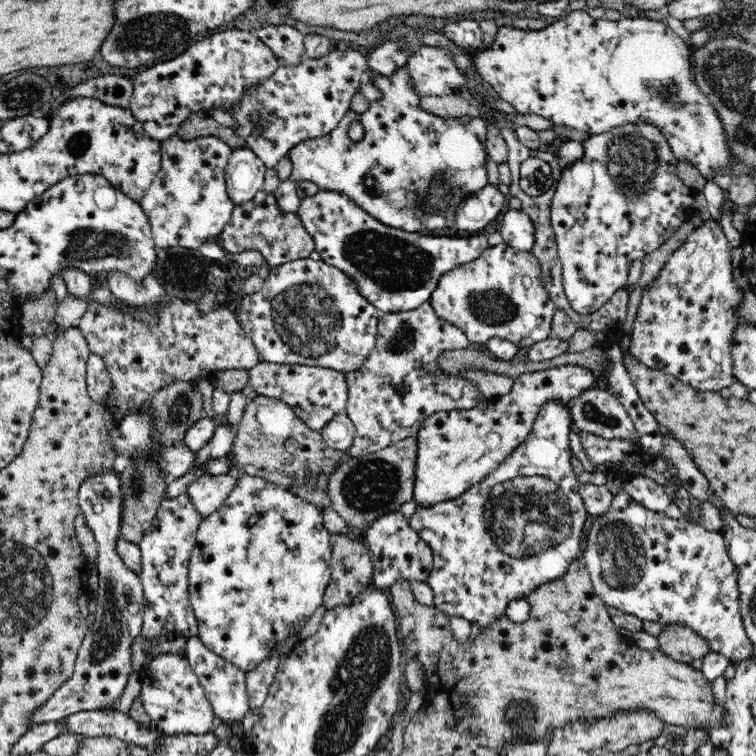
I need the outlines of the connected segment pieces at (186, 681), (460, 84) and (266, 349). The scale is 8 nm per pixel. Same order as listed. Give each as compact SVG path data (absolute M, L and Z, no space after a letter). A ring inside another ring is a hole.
M172 653L160 654L141 673L140 679L142 681L140 695L142 695L144 708L148 711L153 726L168 735L204 736L213 732L217 719L214 707L186 656Z
M420 46L407 58L405 69L410 88L420 98L461 92L467 80L444 49Z
M299 258L292 262L286 262L280 266L271 267L268 276L263 280L263 285L258 292L247 294L241 298L238 305L238 312L236 312L237 319L244 329L246 336L254 344L254 347L259 353L259 360L263 362L272 362L274 364L290 364L290 365L305 365L331 369L340 373L348 373L349 371L359 370L364 362L369 358L369 355L374 350L377 342L377 324L382 312L375 306L372 306L363 296L358 294L357 288L354 283L335 266L330 266L322 260L314 261L308 258Z

